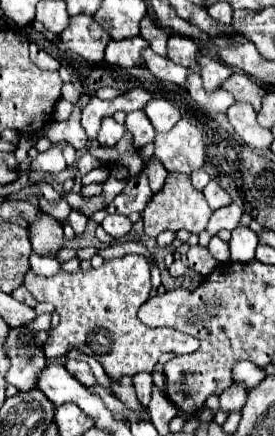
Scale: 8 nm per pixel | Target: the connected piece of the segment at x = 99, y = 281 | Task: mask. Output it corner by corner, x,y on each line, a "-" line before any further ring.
125,255
121,259
107,259
99,269
67,273
59,269
53,277
41,277
33,271
25,275
25,287
37,301
49,301
55,305
61,321
55,329
49,329
45,343
47,361
63,361
65,353
79,349
81,353
97,359
111,379
135,375
139,371
151,373
163,353
195,353
199,341
187,333
175,329
151,329
139,323
137,311
149,299
151,279
149,261
143,255

